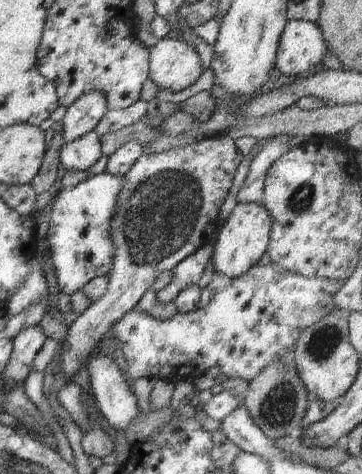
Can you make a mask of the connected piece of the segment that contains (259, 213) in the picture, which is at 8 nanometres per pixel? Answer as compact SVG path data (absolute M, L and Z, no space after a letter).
M238 203L231 211L224 226L215 233L211 263L216 273L239 277L258 264L267 251L272 219L266 207L254 203Z

